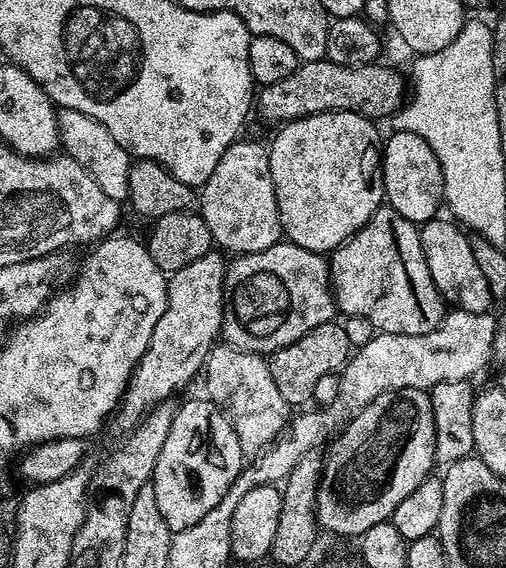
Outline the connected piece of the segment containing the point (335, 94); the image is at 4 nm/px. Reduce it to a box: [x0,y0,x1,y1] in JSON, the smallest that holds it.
[254,59,406,123]

